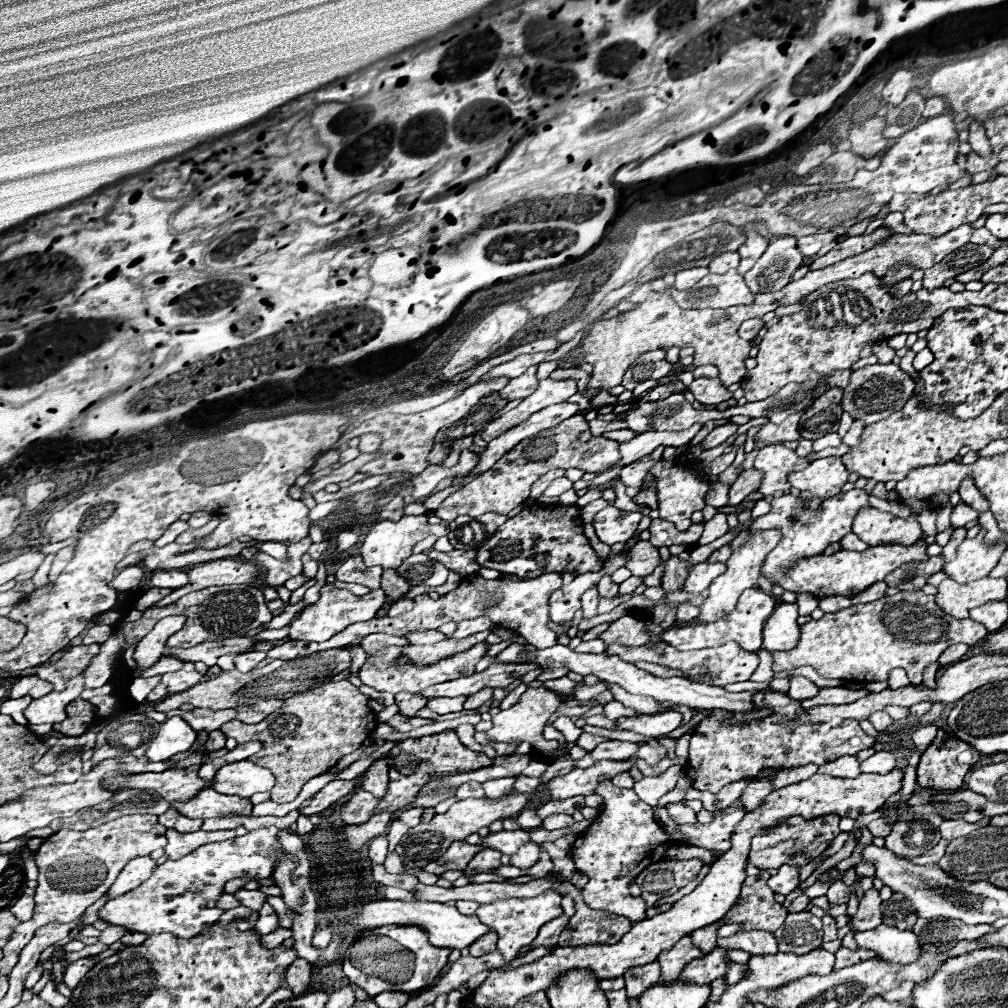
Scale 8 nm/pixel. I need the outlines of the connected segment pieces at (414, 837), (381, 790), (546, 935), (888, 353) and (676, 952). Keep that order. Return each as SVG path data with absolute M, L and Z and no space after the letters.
M512 793L512 795L506 795L502 799L480 797L480 799L458 801L444 815L434 815L430 823L418 823L416 827L408 829L408 833L398 843L396 853L404 859L404 863L416 865L416 867L424 867L428 861L438 859L450 847L450 843L462 841L462 839L466 839L466 835L476 833L482 827L490 827L498 819L516 817L526 805L528 805L528 797L524 793Z
M378 759L370 765L370 769L362 777L362 789L382 799L388 791L388 763L386 759Z
M560 915L552 921L548 921L542 929L540 929L540 935L534 939L534 947L540 947L540 945L548 945L548 947L554 947L556 941L558 941L558 935L564 931L564 927L568 925L570 917L566 915Z
M880 341L880 343L872 345L872 351L874 351L874 355L878 357L880 363L890 363L890 361L896 357L896 351L890 349L890 347L886 345L886 341Z
M682 937L672 949L662 951L662 953L658 955L658 963L660 963L660 967L662 967L662 981L664 981L664 983L676 981L676 979L680 977L680 973L684 971L684 967L686 967L692 959L696 959L696 957L700 957L700 955L702 955L702 953L692 945L690 937Z

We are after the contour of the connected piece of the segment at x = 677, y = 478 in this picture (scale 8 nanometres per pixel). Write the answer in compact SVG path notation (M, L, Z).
M660 461L656 467L652 467L652 473L646 475L644 487L652 477L658 479L656 491L660 515L666 515L666 519L672 521L678 531L686 531L692 525L692 513L704 509L704 495L710 485L702 483L700 477L692 475L690 467L680 463Z

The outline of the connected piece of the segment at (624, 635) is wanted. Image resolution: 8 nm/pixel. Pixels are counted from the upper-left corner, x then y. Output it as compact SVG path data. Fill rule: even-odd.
M624 615L622 621L614 621L606 631L604 635L600 637L604 643L612 643L616 639L628 643L630 647L636 647L636 645L644 645L648 641L652 641L652 635L646 627L644 621L636 619L634 615Z

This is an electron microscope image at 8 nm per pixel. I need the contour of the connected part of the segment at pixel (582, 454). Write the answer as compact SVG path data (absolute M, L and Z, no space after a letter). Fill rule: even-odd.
M576 413L562 421L560 425L548 429L542 437L526 439L520 445L516 445L512 451L502 455L492 471L486 471L484 475L474 477L470 483L466 483L462 489L454 491L450 497L446 497L440 507L434 511L444 523L454 521L458 515L470 515L478 517L488 511L508 515L514 507L522 505L530 497L530 487L536 479L540 479L550 469L568 469L572 465L578 465L584 473L604 473L610 467L614 467L620 461L620 443L606 439L606 437L594 437L590 433L588 421L582 413Z

